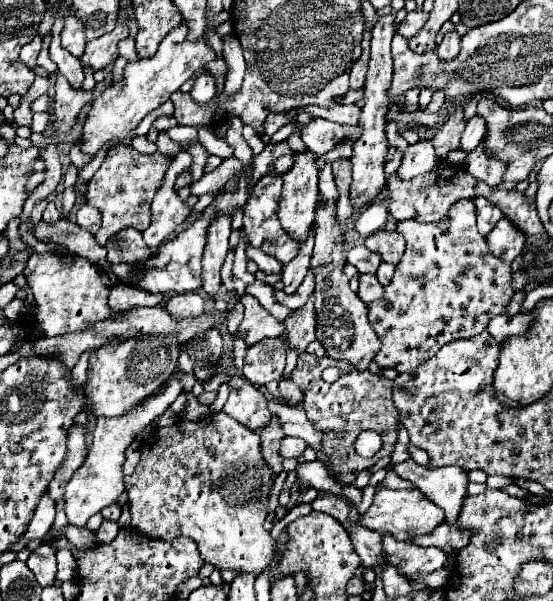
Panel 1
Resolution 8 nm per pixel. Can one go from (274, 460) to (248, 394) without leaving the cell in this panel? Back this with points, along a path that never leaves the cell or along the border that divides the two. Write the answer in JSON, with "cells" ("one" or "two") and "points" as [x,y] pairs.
{"cells":"two","points":[[254,430],[260,430],[260,428],[265,428],[273,417]]}

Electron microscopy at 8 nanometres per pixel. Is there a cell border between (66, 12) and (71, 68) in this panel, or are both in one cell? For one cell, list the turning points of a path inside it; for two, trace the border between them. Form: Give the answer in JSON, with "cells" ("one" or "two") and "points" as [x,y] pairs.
{"cells":"two","points":[[59,11],[59,15],[64,19],[64,27],[60,34],[61,45],[67,51],[69,51],[69,53],[72,53],[75,57],[80,58]]}

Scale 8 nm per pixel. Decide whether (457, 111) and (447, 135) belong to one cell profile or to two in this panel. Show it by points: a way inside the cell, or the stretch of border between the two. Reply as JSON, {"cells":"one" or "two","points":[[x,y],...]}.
{"cells":"one","points":[[454,123]]}

